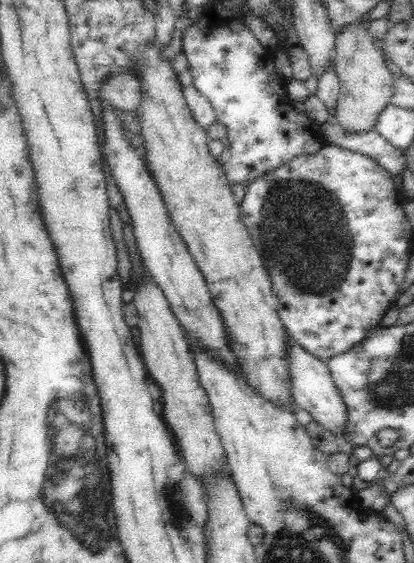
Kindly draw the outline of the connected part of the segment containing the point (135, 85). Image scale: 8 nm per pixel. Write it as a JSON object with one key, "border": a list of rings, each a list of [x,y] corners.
{"border":[[[131,74],[111,76],[104,80],[102,93],[114,108],[136,116],[141,104],[142,82]]]}

